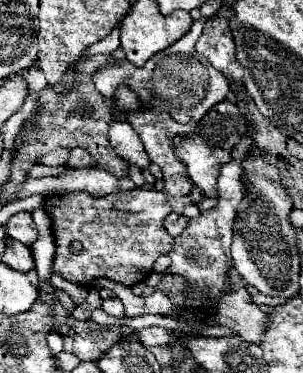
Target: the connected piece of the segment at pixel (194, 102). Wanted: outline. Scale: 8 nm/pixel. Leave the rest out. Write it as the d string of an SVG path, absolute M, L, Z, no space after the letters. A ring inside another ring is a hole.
M205 17L197 19L191 31L187 33L187 37L183 37L183 41L177 41L175 45L171 45L171 49L163 49L163 53L155 53L155 57L151 57L151 61L147 61L147 65L143 67L135 67L129 61L121 61L115 65L107 65L107 69L101 69L93 77L97 91L109 101L115 101L115 93L121 85L127 85L139 97L141 105L139 109L127 111L127 121L135 129L135 133L141 137L149 159L163 169L165 189L173 197L183 197L193 187L193 181L189 179L183 163L175 155L175 149L171 143L173 133L191 135L197 121L213 105L221 103L229 95L229 81L223 77L223 73L219 73L209 61L201 59L199 53L195 53L195 41L201 35L203 25L205 25ZM173 113L191 115L191 121L177 123L171 117Z

